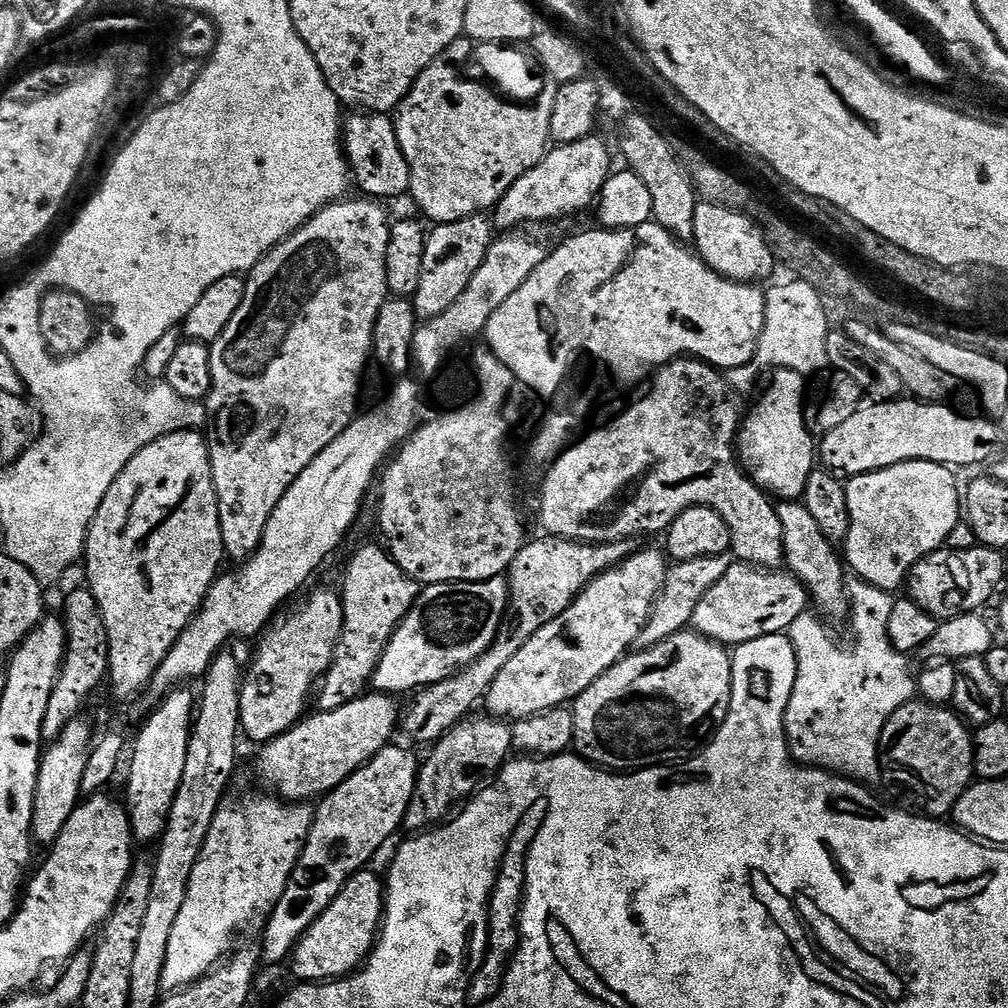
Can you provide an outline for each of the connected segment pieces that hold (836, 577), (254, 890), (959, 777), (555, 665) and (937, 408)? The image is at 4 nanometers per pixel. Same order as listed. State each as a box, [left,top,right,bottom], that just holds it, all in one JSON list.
[[776,502,850,617],[162,796,314,993],[880,698,974,818],[486,548,670,722],[819,398,1006,478]]

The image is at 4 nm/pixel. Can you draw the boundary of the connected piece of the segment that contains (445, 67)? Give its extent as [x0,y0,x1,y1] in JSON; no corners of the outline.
[394,38,555,225]

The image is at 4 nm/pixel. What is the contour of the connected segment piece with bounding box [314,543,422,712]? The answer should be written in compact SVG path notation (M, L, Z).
M377 544L358 549L348 560L344 588L340 592L340 601L344 603L344 629L332 655L332 665L314 696L315 707L321 712L338 710L338 706L346 706L346 702L365 695L396 627L406 618L422 591L421 585L411 580Z

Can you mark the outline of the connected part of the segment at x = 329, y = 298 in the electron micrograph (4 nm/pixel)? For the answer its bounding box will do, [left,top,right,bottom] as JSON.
[206,198,392,562]

